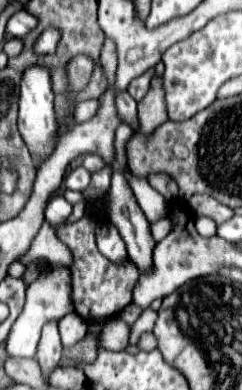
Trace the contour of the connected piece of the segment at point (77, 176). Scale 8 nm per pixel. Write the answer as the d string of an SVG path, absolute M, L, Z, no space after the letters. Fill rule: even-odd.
M78 166L76 170L72 170L72 172L66 176L64 186L70 188L70 190L84 192L84 190L88 188L88 184L90 184L90 176L92 176L92 174L90 174L88 170L84 170L84 166Z

